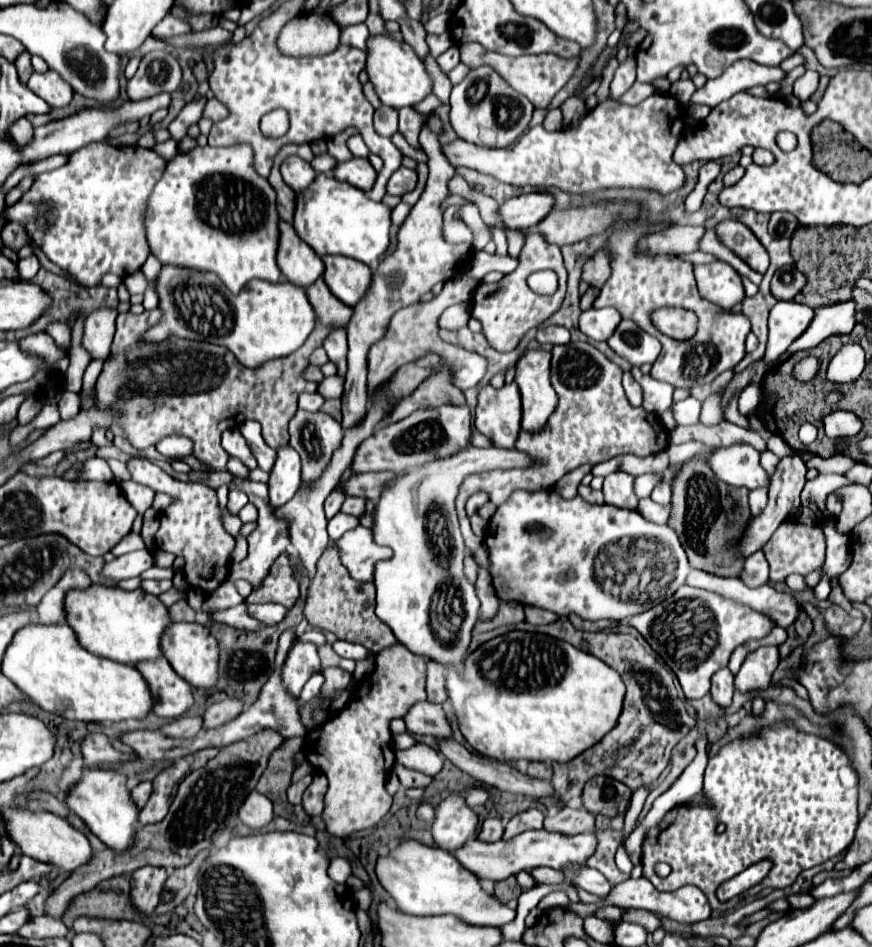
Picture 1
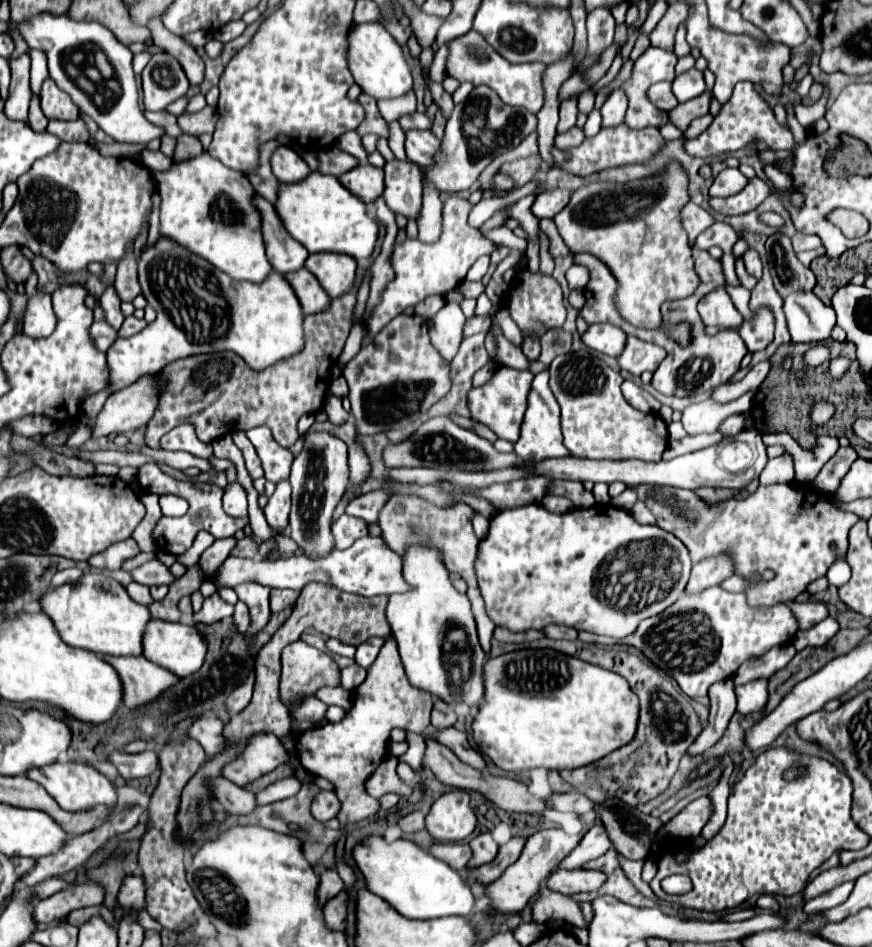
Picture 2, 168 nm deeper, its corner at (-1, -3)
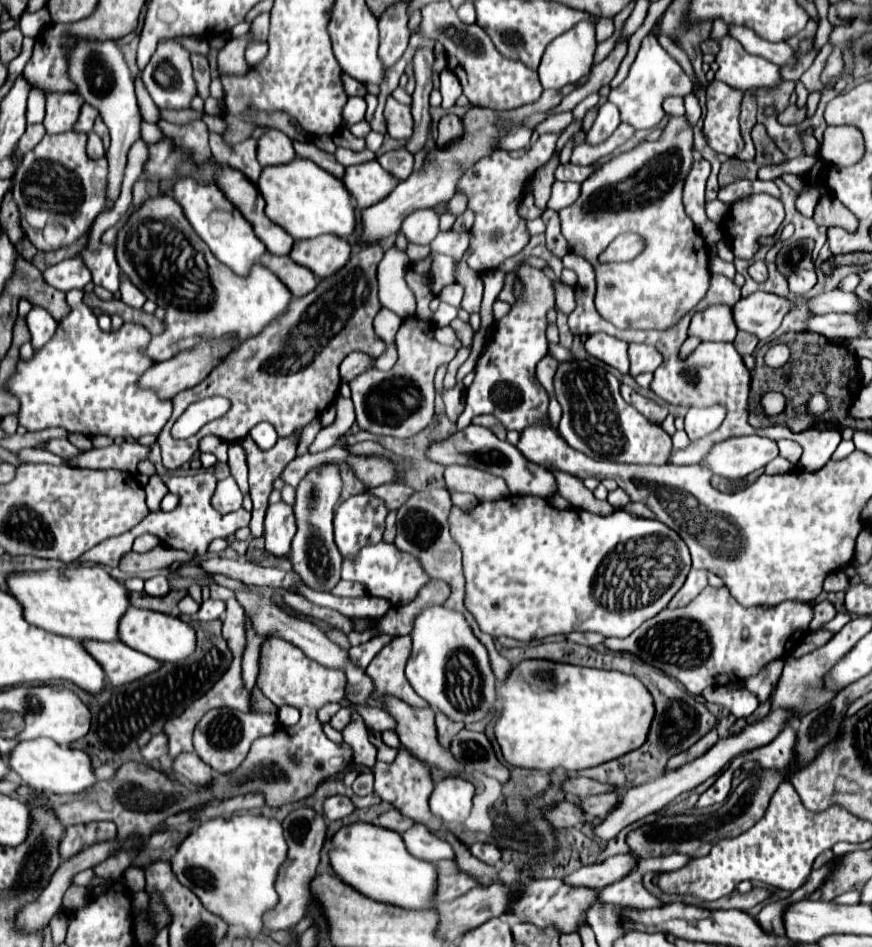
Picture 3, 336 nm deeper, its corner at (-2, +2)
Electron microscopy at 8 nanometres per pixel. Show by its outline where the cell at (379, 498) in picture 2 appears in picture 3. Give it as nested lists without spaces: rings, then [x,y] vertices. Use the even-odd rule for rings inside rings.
[[[381,484],[377,488],[371,488],[369,494],[383,500],[385,508],[389,512],[393,512],[393,510],[397,510],[397,506],[401,506],[401,502],[405,502],[405,498],[409,498],[409,494],[413,494],[413,490],[403,484]]]

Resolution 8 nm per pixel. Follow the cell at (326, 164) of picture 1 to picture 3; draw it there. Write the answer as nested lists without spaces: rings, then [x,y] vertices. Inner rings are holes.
[[[337,148],[335,152],[335,160],[343,166],[353,166],[353,164],[363,164],[363,162],[369,162],[373,160],[375,154],[371,150],[361,150],[361,152],[353,152],[353,150],[347,150],[347,148]]]

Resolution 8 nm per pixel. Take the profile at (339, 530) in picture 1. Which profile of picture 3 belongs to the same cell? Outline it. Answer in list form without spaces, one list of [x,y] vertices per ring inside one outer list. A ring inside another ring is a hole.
[[[369,492],[351,496],[335,512],[335,542],[341,554],[357,554],[369,542],[379,542],[385,530],[387,510]]]

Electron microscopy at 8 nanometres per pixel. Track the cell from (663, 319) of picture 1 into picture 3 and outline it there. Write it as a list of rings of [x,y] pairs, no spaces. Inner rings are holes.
[[[671,116],[661,138],[655,142],[641,142],[633,150],[611,158],[597,168],[583,184],[575,204],[563,208],[561,232],[569,242],[571,252],[585,256],[597,270],[597,296],[595,306],[599,314],[617,328],[663,330],[673,326],[685,312],[693,310],[709,288],[709,250],[701,234],[697,234],[693,220],[683,208],[683,186],[693,164],[693,124],[687,116]],[[623,232],[639,234],[645,242],[643,252],[625,264],[599,264],[597,256]]]

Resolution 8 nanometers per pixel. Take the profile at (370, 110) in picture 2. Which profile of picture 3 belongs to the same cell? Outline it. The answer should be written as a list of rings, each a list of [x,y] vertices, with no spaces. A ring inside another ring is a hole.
[[[343,74],[343,86],[345,86],[345,92],[347,92],[349,96],[355,96],[355,94],[357,94],[357,96],[365,96],[365,94],[367,94],[365,84],[349,78],[347,74]]]

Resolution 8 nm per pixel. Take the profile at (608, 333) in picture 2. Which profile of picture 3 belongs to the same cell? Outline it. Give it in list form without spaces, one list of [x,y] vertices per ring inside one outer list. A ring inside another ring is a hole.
[[[597,332],[593,336],[587,338],[585,342],[585,348],[591,356],[603,360],[605,364],[617,368],[619,372],[627,374],[629,372],[629,358],[627,358],[627,342],[615,338],[615,336],[609,336],[605,332]]]

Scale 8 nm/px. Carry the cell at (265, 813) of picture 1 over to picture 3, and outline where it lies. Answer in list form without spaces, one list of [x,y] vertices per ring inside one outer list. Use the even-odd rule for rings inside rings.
[[[197,754],[177,756],[177,760],[173,760],[173,772],[199,786],[213,784],[213,770],[205,762],[201,762],[201,758],[197,758]]]

